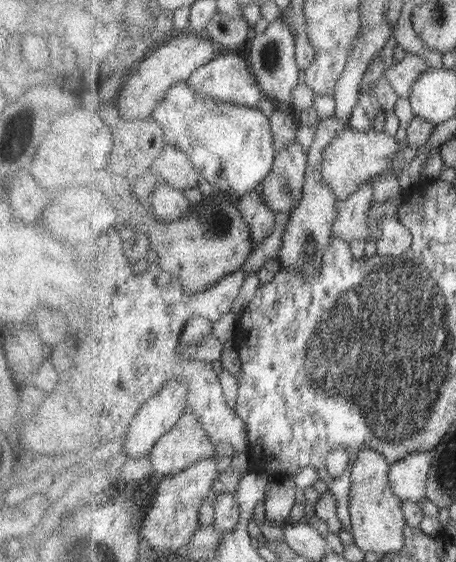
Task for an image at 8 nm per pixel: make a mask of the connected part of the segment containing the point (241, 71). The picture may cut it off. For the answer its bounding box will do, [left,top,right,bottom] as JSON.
[187,55,265,108]

